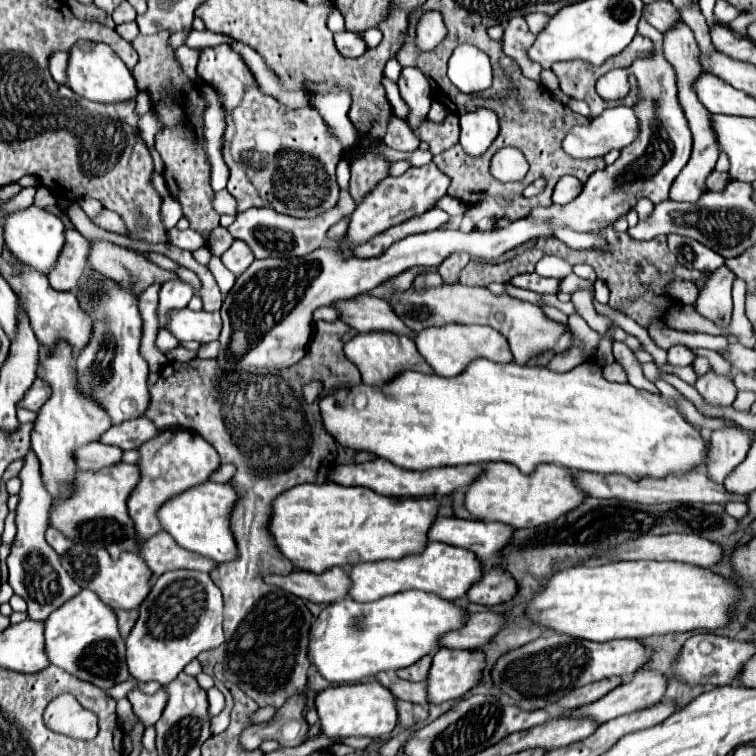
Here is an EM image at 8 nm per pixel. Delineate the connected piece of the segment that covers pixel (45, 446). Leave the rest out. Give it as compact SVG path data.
M64 341L56 345L56 349L50 353L48 359L42 361L42 365L44 365L44 381L48 381L52 387L52 397L48 399L48 403L42 405L34 421L32 449L40 459L42 483L50 493L52 501L56 501L72 495L72 487L78 473L76 449L98 441L100 435L110 429L110 419L92 399L80 395L80 391L76 389L74 357L70 347Z

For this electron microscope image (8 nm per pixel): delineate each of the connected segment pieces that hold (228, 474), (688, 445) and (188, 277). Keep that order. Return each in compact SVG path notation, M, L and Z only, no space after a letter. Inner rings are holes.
M222 465L212 477L210 477L210 481L216 481L216 483L228 483L232 477L234 477L234 473L236 473L236 467L234 465Z
M474 359L466 371L458 377L446 379L440 375L424 375L424 373L414 373L414 371L406 371L402 375L398 375L396 379L392 379L390 383L386 383L384 387L376 387L372 391L372 387L368 387L366 383L360 383L356 387L340 387L340 391L336 391L336 395L328 395L320 401L320 411L322 411L322 419L324 419L324 427L328 427L328 431L332 431L334 439L344 445L344 447L352 447L358 451L372 451L382 459L388 459L400 467L406 469L432 469L432 467L456 467L456 465L468 465L468 463L490 463L490 461L508 461L518 465L518 469L526 475L530 475L540 463L554 463L554 465L562 465L568 467L572 471L590 471L590 473L618 473L618 475L626 475L630 479L644 479L644 477L652 477L652 479L664 479L668 475L686 475L690 471L694 471L700 465L708 463L708 441L704 441L704 437L700 435L700 431L696 427L692 427L682 415L680 411L676 411L676 407L670 407L662 395L654 395L642 389L632 387L630 383L610 383L602 377L602 367L596 363L582 363L578 367L574 367L568 373L554 373L546 367L538 367L538 365L524 365L520 367L518 363L494 363L488 359Z
M180 266L178 277L189 283L194 288L195 294L198 293L201 288L201 282L195 273L193 273L189 269L186 269L185 267Z

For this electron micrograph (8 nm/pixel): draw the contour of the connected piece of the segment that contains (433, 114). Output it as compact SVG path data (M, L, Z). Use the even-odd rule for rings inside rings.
M433 100L427 118L435 123L441 123L447 114L447 109L441 103Z

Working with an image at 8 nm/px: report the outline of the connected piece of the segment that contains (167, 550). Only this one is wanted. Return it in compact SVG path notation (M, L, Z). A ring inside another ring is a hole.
M160 531L152 539L146 539L142 543L140 555L144 557L154 575L164 575L174 569L196 569L210 573L218 567L212 559L182 549L166 531Z

